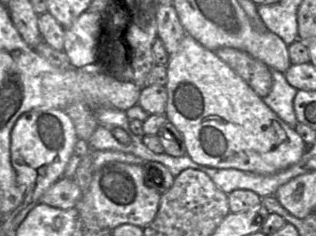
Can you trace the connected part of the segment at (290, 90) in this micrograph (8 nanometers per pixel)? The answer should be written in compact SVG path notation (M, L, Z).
M276 69L270 70L273 80L272 88L270 93L262 99L284 122L295 128L298 120L293 102L298 90L288 83L284 73Z

